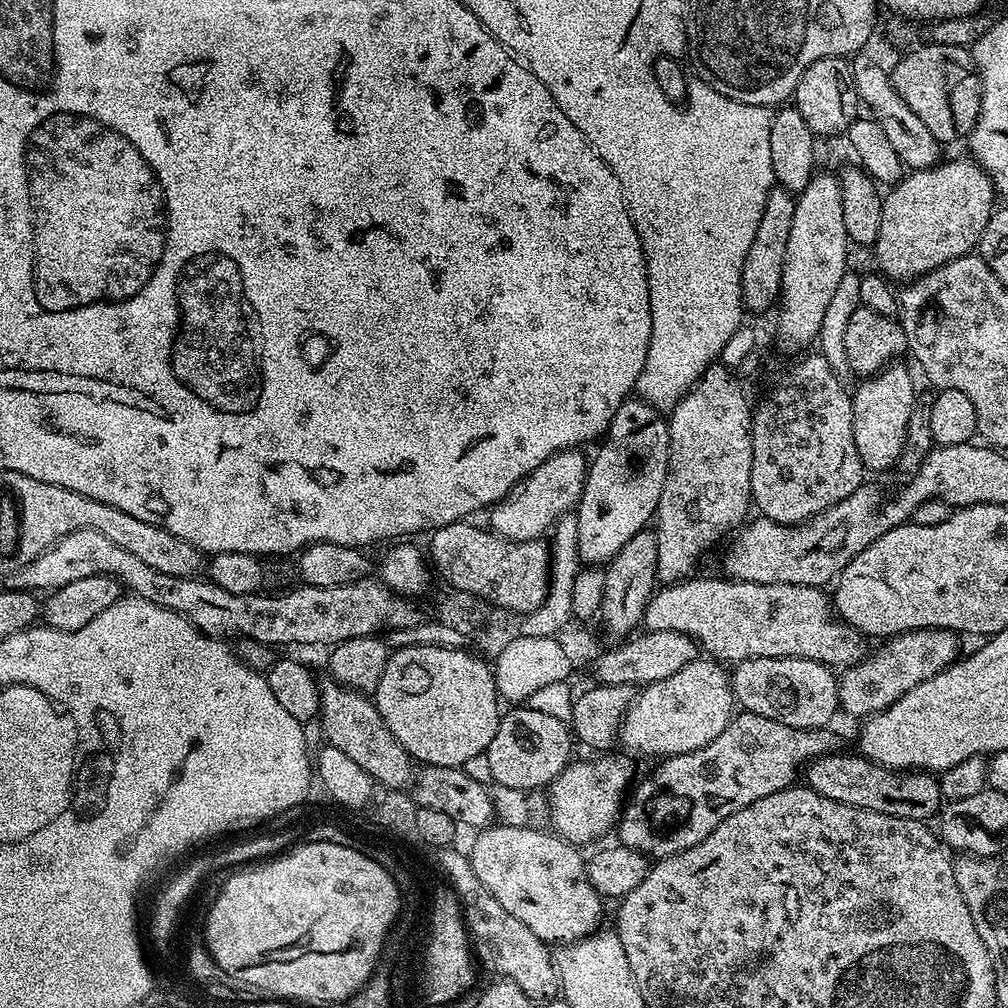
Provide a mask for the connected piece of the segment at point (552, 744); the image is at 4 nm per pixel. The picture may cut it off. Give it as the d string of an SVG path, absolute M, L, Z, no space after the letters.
M527 706L511 710L513 712L505 711L501 715L500 725L486 753L493 781L525 794L532 794L535 788L547 789L573 759L574 737L569 725Z

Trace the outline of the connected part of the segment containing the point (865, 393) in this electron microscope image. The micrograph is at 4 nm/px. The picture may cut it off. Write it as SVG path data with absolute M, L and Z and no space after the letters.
M889 366L877 372L875 376L869 376L859 381L856 392L851 393L852 421L854 422L854 446L858 446L858 454L862 458L865 469L869 473L884 472L888 467L895 465L900 458L900 452L904 448L906 438L906 422L910 422L910 410L914 410L918 399L916 384L912 376L900 366Z

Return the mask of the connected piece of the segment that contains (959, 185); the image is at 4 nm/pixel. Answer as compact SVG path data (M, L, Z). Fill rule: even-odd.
M945 159L935 164L933 168L909 171L903 180L887 189L883 197L882 226L878 231L874 251L876 251L876 260L880 263L879 271L889 281L917 280L919 276L933 272L935 268L954 258L969 255L979 245L982 230L986 230L986 222L990 222L992 217L998 193L992 185L991 178L988 177L988 171L976 163L975 159L967 159Z

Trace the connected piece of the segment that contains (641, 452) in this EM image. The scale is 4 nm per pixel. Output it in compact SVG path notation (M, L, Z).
M639 398L624 400L600 446L596 457L591 457L580 503L574 509L578 518L578 554L588 566L607 565L634 534L653 523L668 473L670 434L665 413Z

